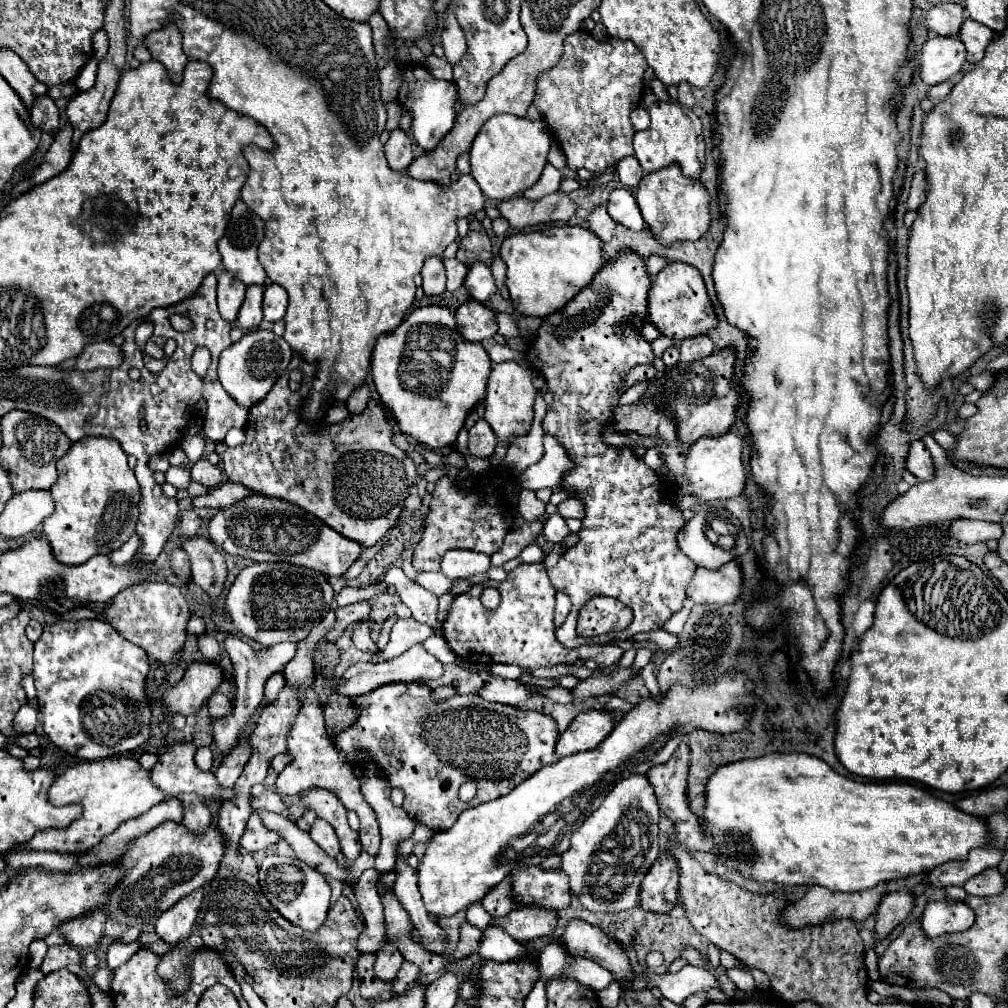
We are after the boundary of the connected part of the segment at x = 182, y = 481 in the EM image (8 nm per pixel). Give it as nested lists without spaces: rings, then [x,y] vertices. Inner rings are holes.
[[[170,467],[170,469],[166,471],[166,481],[172,483],[174,487],[182,487],[182,489],[186,489],[188,483],[192,481],[190,471],[190,469],[180,469],[180,467]]]

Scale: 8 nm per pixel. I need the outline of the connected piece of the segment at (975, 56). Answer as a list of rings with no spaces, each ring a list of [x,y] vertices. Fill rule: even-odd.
[[[966,19],[962,25],[962,31],[960,31],[960,39],[966,45],[968,61],[978,63],[978,61],[982,61],[988,43],[994,39],[994,31],[988,29],[986,25],[976,23],[974,19]]]

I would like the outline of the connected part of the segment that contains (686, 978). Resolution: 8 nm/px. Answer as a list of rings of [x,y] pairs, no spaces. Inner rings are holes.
[[[686,965],[678,973],[664,973],[664,975],[650,975],[650,977],[636,973],[631,990],[638,992],[653,986],[660,987],[662,995],[676,1005],[682,1005],[692,993],[707,993],[714,988],[720,990],[715,975],[692,965]]]

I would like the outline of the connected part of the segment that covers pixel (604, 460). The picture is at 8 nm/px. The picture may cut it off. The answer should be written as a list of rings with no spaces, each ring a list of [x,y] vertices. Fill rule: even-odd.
[[[620,257],[616,265],[604,265],[600,273],[592,279],[592,283],[582,289],[572,301],[566,303],[564,311],[552,313],[544,319],[544,323],[538,329],[538,335],[534,343],[528,349],[528,361],[530,367],[546,379],[548,391],[554,395],[554,401],[548,405],[542,429],[548,435],[554,435],[570,453],[576,467],[566,473],[564,487],[576,489],[578,497],[586,503],[586,517],[582,519],[580,529],[580,541],[576,547],[568,549],[558,565],[548,571],[548,577],[556,589],[564,589],[572,601],[572,611],[566,617],[566,621],[556,629],[556,639],[562,647],[574,649],[584,643],[608,643],[618,639],[632,639],[640,631],[654,631],[662,629],[664,623],[682,609],[684,605],[684,591],[688,581],[692,579],[692,573],[696,571],[696,565],[692,559],[688,559],[678,543],[676,535],[684,525],[682,513],[674,507],[670,499],[666,499],[666,487],[660,477],[648,469],[642,459],[634,457],[630,449],[612,449],[606,447],[602,441],[602,425],[612,421],[612,407],[618,405],[620,391],[618,385],[624,381],[628,371],[642,363],[652,363],[654,353],[648,341],[644,341],[638,335],[638,329],[642,321],[646,319],[648,309],[648,289],[650,289],[650,277],[646,273],[644,261],[640,257]],[[606,595],[622,601],[626,607],[632,609],[634,619],[630,627],[622,633],[608,633],[594,639],[584,639],[576,635],[576,619],[584,603],[592,597]]]

